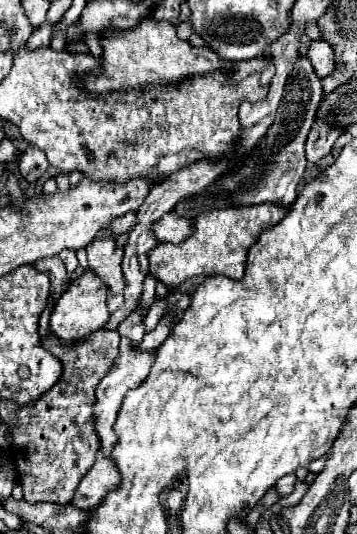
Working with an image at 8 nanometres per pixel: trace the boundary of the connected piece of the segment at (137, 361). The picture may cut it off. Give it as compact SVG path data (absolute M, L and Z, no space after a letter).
M121 339L121 353L119 357L115 359L111 371L107 373L107 377L103 377L103 381L97 385L95 389L95 405L93 405L93 427L95 427L95 433L99 435L99 443L101 443L101 453L105 457L111 457L111 451L113 451L113 445L117 441L117 435L113 431L113 423L117 419L117 413L121 409L121 403L123 403L123 397L127 391L135 389L141 385L143 379L147 379L147 373L153 365L153 359L155 359L155 351L151 353L139 353L137 347L131 347L129 345L129 339Z

